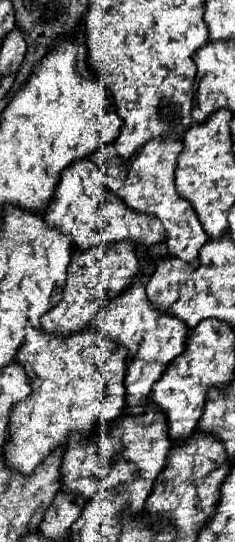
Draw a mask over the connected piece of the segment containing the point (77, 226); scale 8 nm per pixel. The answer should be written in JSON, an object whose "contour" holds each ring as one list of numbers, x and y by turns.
{"contour":[[91,158,75,160,61,172,61,178,55,186,55,196,47,206,49,208,45,210,45,222,69,234,75,246,81,250,89,250,91,246,97,246,107,240,133,240,143,244,157,244,165,238,163,224,157,218,145,212,135,212,125,206,121,198,115,198,115,194,105,184,105,172]]}

